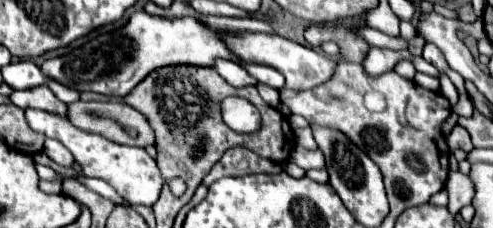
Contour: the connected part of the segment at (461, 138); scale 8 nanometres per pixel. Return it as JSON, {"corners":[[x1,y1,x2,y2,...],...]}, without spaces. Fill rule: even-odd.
{"corners":[[456,125,456,127,452,129,452,133,450,133,450,135,446,135,446,143,448,143,450,151,462,149,462,151,470,153,470,151,474,149,474,147,472,147,472,143,470,143,470,135,468,135,468,131,466,131,466,129,462,129,460,125]]}

